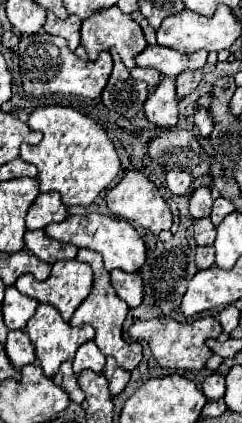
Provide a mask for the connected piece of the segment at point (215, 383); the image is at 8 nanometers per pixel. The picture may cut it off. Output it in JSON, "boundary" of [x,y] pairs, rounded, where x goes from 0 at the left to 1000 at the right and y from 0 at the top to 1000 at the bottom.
{"boundary":[[[913,884],[855,889],[839,898],[831,922],[855,936],[855,946],[905,946],[905,941],[921,941],[921,927],[930,927],[930,889],[913,889]]]}

